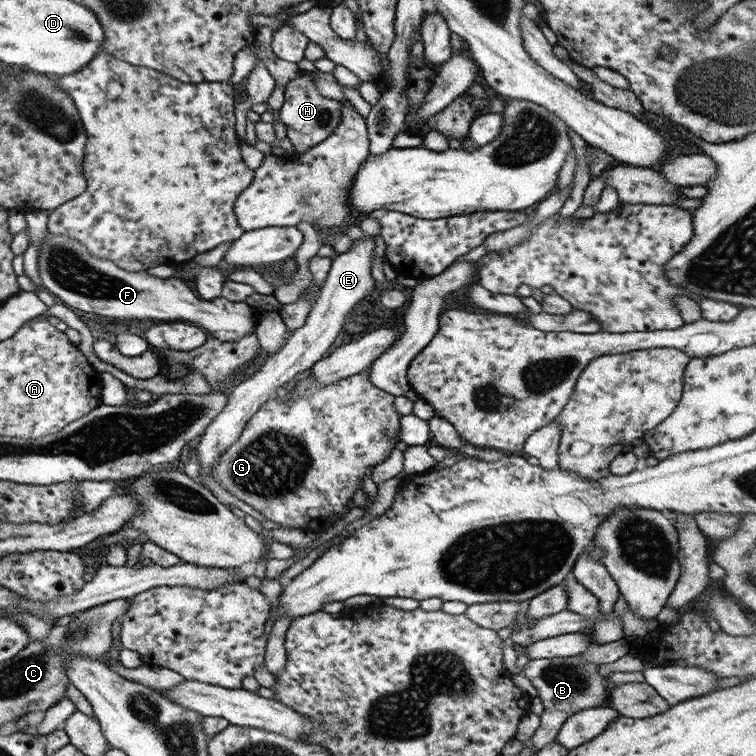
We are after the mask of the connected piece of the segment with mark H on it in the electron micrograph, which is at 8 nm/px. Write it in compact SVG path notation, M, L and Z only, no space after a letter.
M299 72L293 80L283 86L283 104L279 111L279 120L286 130L286 138L290 140L295 154L301 154L309 147L322 142L330 136L341 120L341 103L331 98L323 97L315 85L309 72Z

